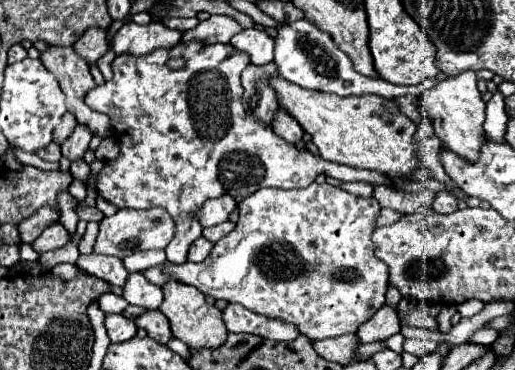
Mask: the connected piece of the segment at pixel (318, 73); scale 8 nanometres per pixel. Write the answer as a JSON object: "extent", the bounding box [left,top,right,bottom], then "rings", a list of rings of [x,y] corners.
{"extent":[274,18,436,98],"rings":[[[308,18],[296,20],[296,22],[280,22],[276,28],[276,50],[274,50],[274,62],[278,66],[278,72],[282,78],[310,90],[322,90],[322,92],[334,92],[338,96],[352,96],[352,94],[376,94],[384,98],[396,98],[396,96],[412,96],[418,98],[428,88],[436,84],[436,78],[424,80],[416,86],[396,86],[382,78],[368,78],[358,72],[354,72],[350,58],[332,42],[332,36],[328,32],[320,32]]]}

